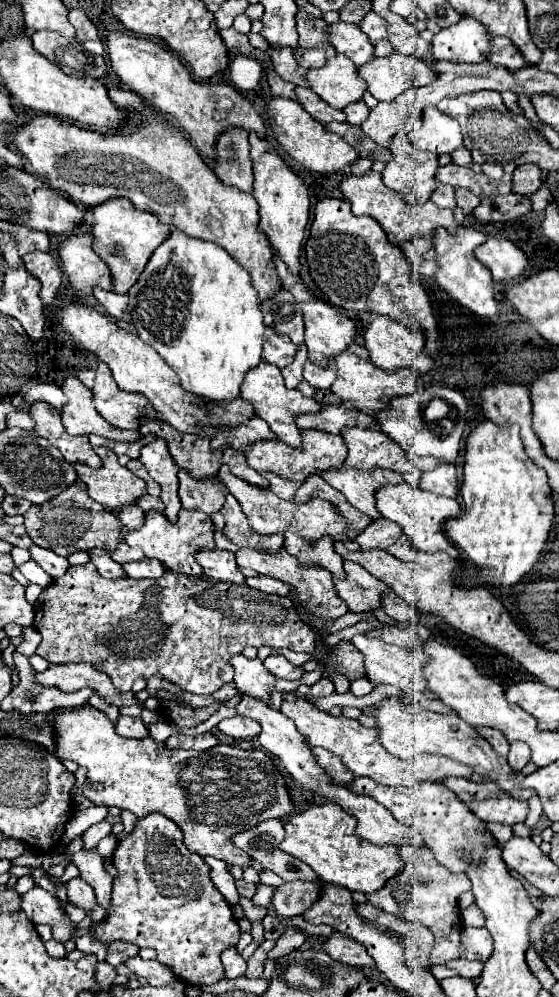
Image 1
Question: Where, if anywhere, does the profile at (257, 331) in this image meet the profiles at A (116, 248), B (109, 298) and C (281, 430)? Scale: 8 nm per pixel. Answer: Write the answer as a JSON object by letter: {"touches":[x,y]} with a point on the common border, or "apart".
{"A":{"touches":[148,259]},"B":{"touches":[127,306]},"C":{"touches":[244,376]}}

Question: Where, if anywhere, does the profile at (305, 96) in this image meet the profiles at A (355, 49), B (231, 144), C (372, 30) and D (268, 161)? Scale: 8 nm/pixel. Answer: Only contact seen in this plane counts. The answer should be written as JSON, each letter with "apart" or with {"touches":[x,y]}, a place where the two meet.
{"A":"apart","B":"apart","C":"apart","D":"apart"}

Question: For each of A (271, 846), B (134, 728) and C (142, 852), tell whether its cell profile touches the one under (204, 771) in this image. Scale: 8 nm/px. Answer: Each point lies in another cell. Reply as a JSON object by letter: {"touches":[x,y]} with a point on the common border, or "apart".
{"A":{"touches":[247,829]},"B":{"touches":[126,736]},"C":{"touches":[177,826]}}

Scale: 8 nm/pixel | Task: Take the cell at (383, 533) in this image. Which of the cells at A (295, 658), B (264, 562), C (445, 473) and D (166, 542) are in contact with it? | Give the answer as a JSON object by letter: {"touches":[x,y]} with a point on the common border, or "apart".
{"A":"apart","B":"apart","C":"apart","D":"apart"}

